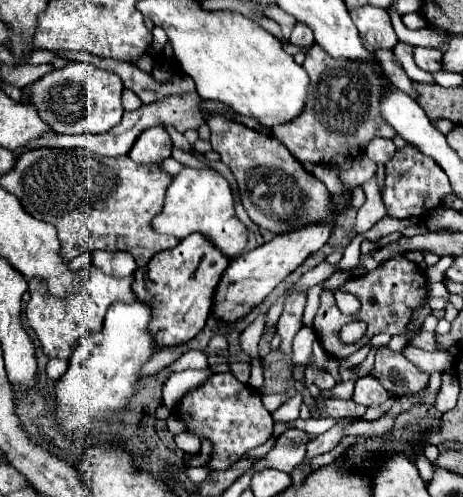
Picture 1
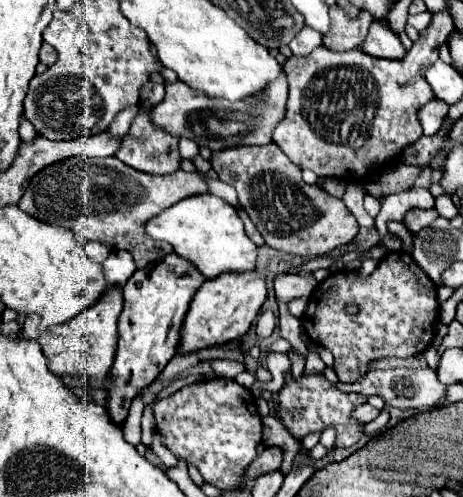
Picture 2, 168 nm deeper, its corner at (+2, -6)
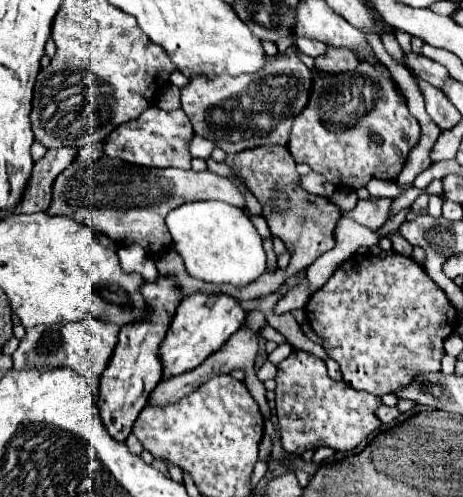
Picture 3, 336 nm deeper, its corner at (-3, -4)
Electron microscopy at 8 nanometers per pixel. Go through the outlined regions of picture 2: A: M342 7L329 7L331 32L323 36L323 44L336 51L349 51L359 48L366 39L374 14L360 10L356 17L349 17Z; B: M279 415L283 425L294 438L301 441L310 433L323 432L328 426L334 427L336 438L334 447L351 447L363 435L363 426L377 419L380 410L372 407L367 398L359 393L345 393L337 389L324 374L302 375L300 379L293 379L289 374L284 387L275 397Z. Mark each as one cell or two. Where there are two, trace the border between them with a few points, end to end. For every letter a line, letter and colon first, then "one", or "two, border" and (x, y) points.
A: one
B: two, border (367, 402), (358, 405), (350, 414), (363, 425)

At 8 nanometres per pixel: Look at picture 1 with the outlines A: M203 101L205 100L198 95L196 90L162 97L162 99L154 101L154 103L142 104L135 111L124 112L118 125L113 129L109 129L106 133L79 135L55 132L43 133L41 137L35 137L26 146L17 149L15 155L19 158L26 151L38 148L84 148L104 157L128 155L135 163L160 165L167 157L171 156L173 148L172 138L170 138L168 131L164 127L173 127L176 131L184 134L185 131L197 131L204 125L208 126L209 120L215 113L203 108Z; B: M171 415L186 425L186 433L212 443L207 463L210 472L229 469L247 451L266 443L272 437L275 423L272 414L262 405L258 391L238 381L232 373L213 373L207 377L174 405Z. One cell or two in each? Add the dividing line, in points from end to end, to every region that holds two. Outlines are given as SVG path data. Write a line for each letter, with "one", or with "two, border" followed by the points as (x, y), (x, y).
A: two, border (163, 127), (157, 125), (147, 128), (133, 142), (127, 154)
B: one

